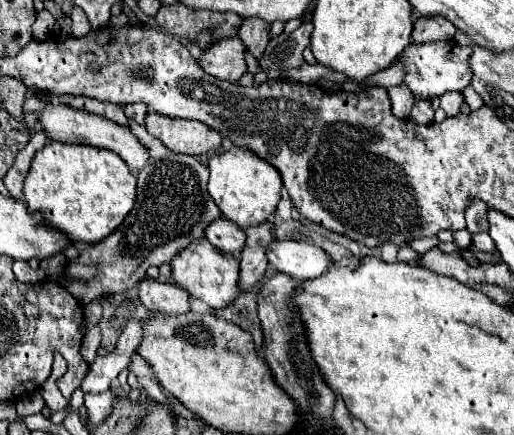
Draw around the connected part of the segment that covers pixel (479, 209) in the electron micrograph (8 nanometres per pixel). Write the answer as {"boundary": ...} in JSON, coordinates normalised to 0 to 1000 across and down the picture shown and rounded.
{"boundary":[[[920,457],[905,485],[905,503],[909,503],[909,526],[916,536],[936,536],[936,531],[947,531],[951,526],[951,513],[947,513],[947,485],[951,476],[932,462],[932,457]]]}

